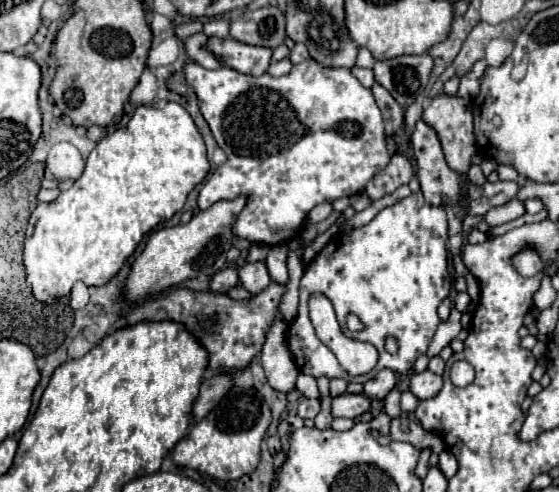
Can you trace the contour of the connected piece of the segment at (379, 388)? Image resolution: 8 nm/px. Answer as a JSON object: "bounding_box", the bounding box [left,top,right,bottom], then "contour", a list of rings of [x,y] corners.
{"bounding_box":[364,370,396,400],"contour":[[[380,370],[378,374],[376,374],[376,378],[372,378],[372,380],[368,380],[366,384],[364,384],[364,394],[372,400],[372,398],[384,398],[392,388],[394,388],[394,384],[396,384],[396,376],[394,376],[394,372],[392,370]]]}

